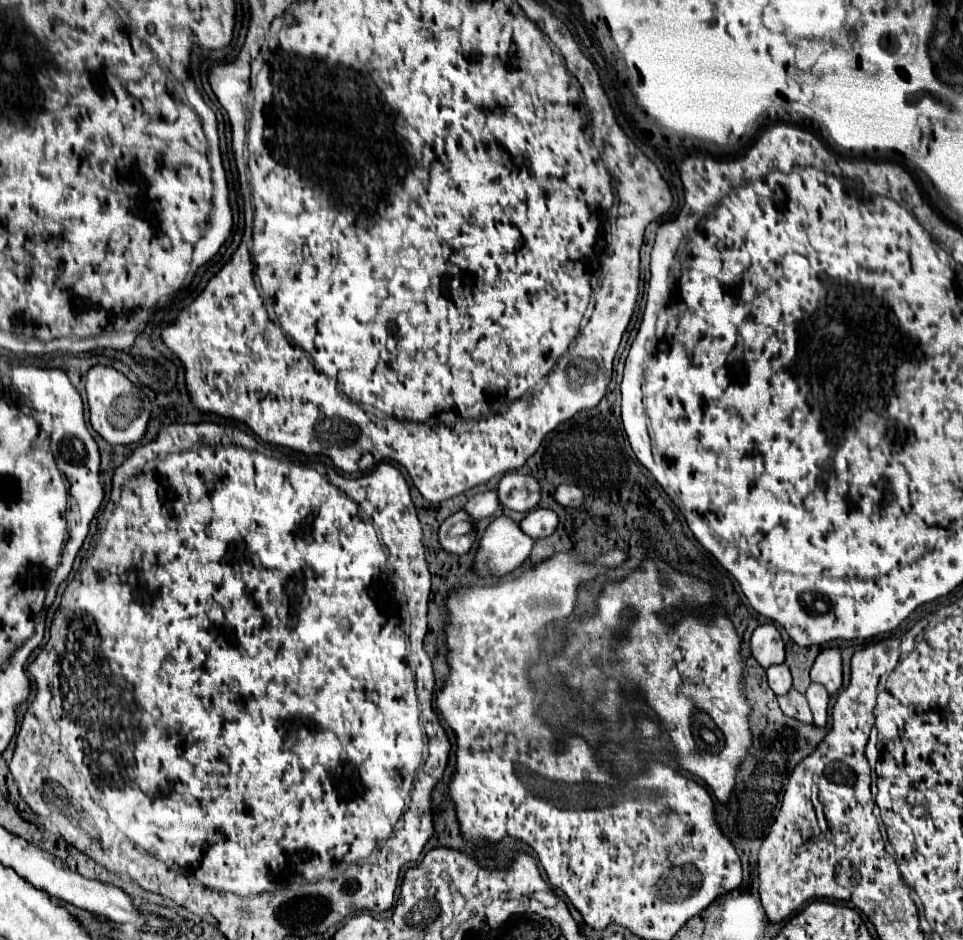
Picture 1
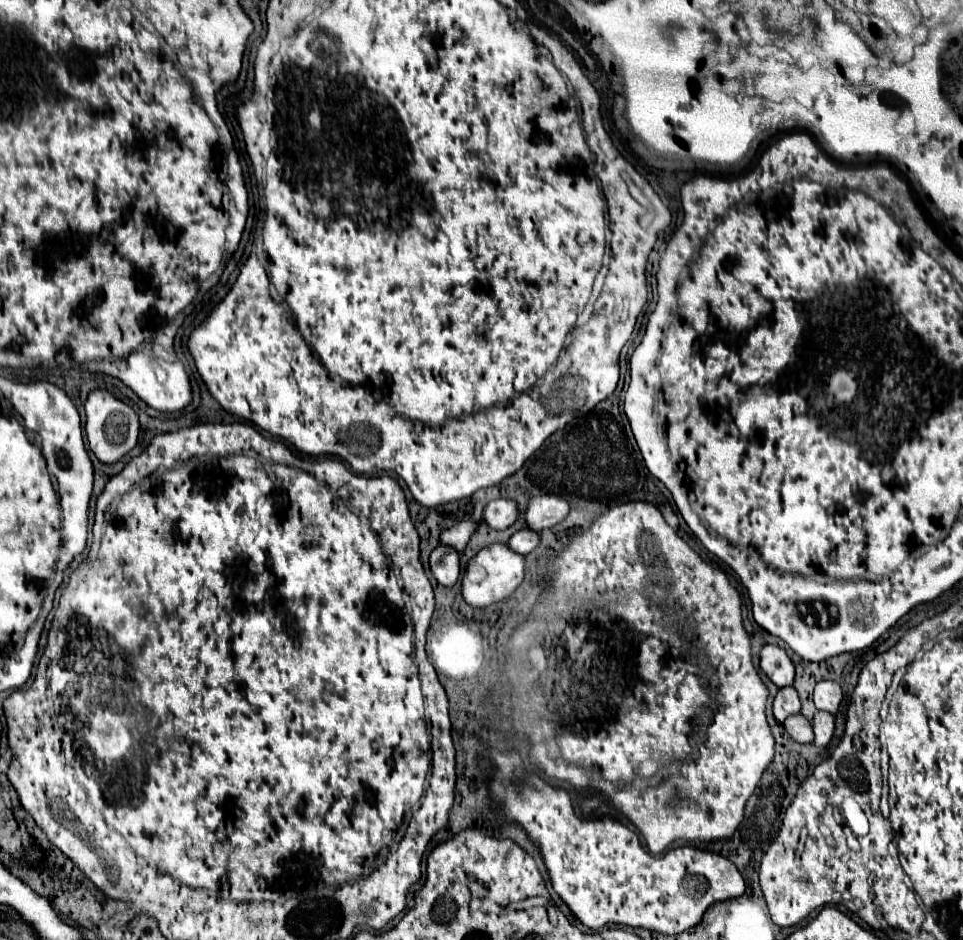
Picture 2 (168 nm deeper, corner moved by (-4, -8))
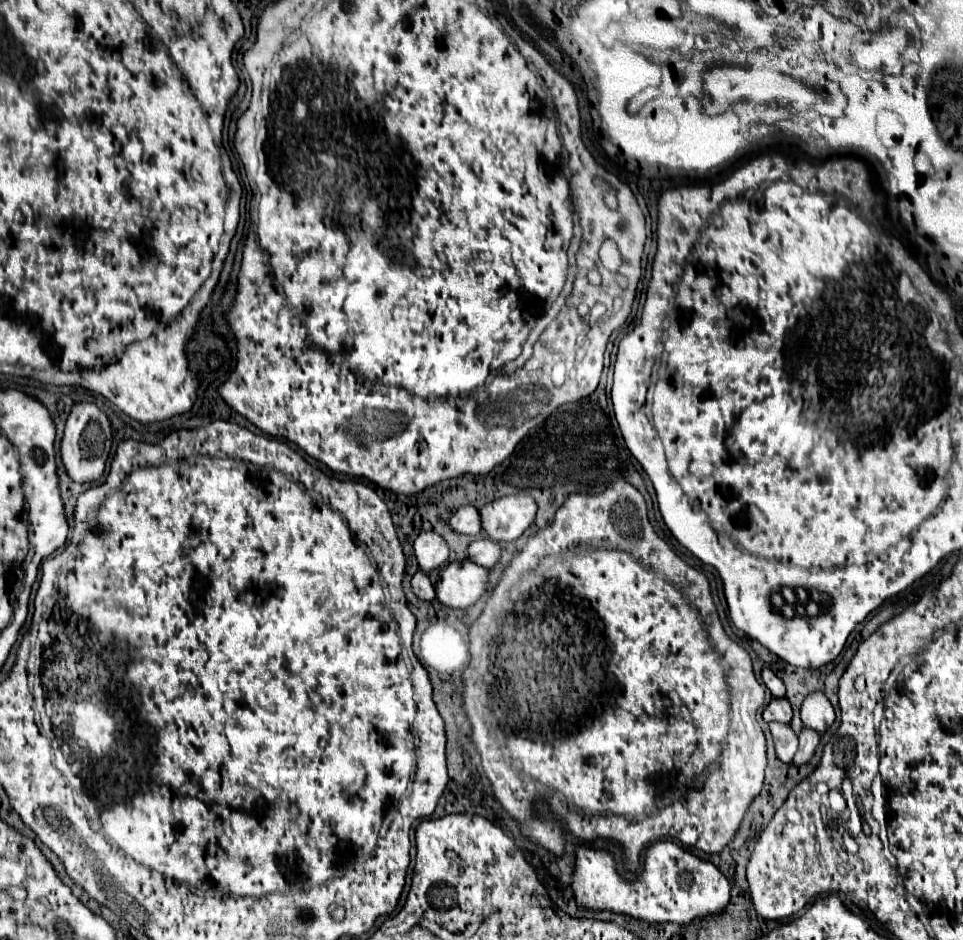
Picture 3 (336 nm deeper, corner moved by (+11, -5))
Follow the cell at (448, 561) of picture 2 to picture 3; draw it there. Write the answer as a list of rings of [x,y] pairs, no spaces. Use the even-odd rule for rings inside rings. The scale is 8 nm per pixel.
[[[418,570],[412,578],[412,592],[424,602],[432,602],[436,598],[436,592],[434,592],[434,586],[432,586],[428,574],[424,574],[422,570]]]

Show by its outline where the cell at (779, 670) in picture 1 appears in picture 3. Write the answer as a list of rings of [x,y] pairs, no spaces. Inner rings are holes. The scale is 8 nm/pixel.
[[[774,698],[766,708],[764,708],[764,720],[766,722],[780,722],[780,724],[790,724],[792,720],[792,708],[786,698]]]

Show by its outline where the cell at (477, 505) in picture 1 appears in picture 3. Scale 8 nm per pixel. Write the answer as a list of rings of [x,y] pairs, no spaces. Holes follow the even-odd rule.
[[[422,532],[414,540],[414,556],[422,572],[432,572],[446,564],[448,560],[448,546],[436,532]]]

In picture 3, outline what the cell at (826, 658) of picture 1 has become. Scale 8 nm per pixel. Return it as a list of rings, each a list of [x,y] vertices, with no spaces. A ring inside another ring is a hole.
[[[820,692],[820,694],[810,694],[804,700],[804,706],[800,710],[802,714],[802,724],[804,728],[816,730],[820,736],[834,724],[834,708],[830,700]]]

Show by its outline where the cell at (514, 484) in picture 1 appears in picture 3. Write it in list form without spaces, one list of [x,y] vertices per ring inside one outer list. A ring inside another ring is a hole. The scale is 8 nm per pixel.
[[[462,506],[452,514],[450,528],[458,534],[476,536],[480,532],[480,514],[476,514],[474,506]]]

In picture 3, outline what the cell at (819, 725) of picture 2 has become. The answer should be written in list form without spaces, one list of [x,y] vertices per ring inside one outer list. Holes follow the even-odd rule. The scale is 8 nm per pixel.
[[[802,730],[800,732],[800,748],[798,748],[792,764],[796,764],[796,766],[808,764],[814,756],[814,750],[816,750],[818,742],[820,742],[820,736],[814,730]]]

